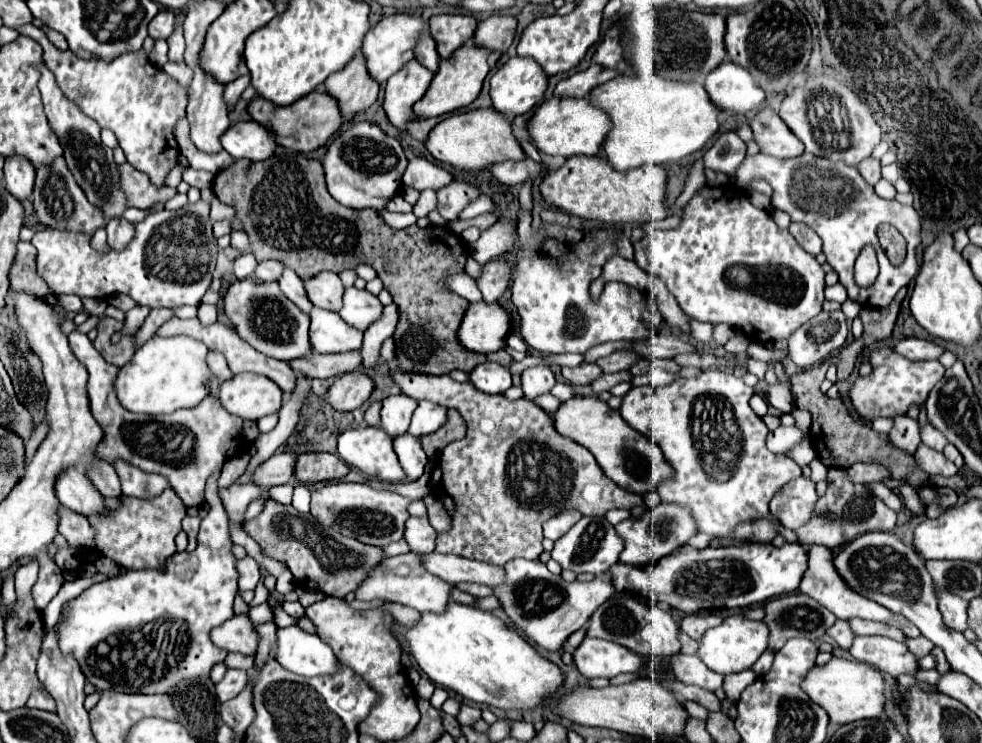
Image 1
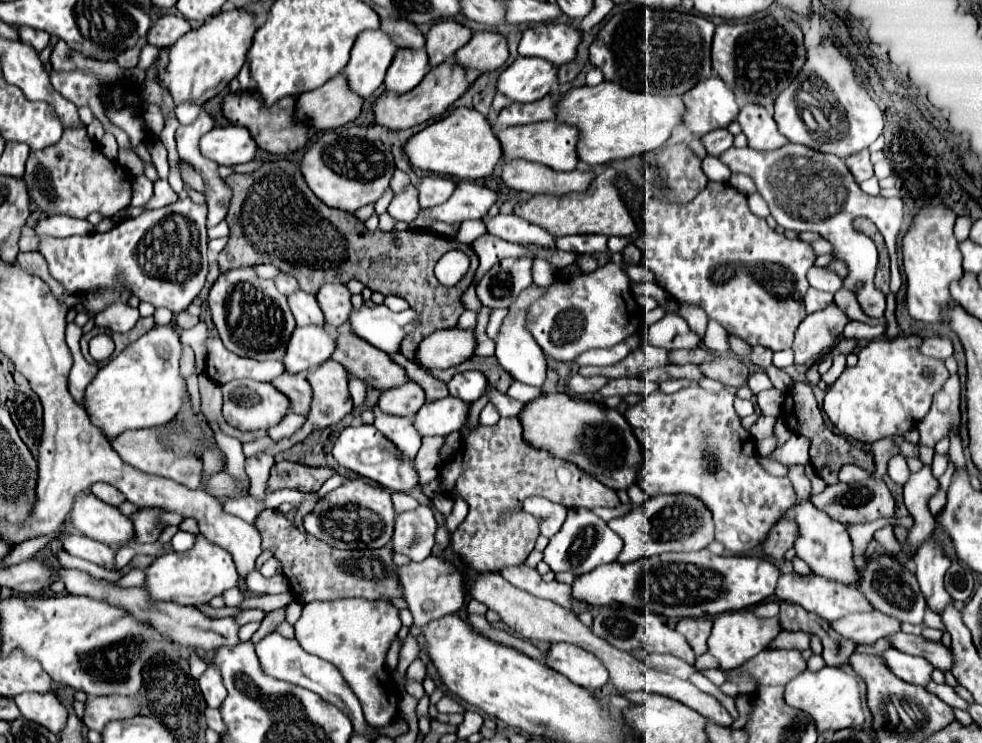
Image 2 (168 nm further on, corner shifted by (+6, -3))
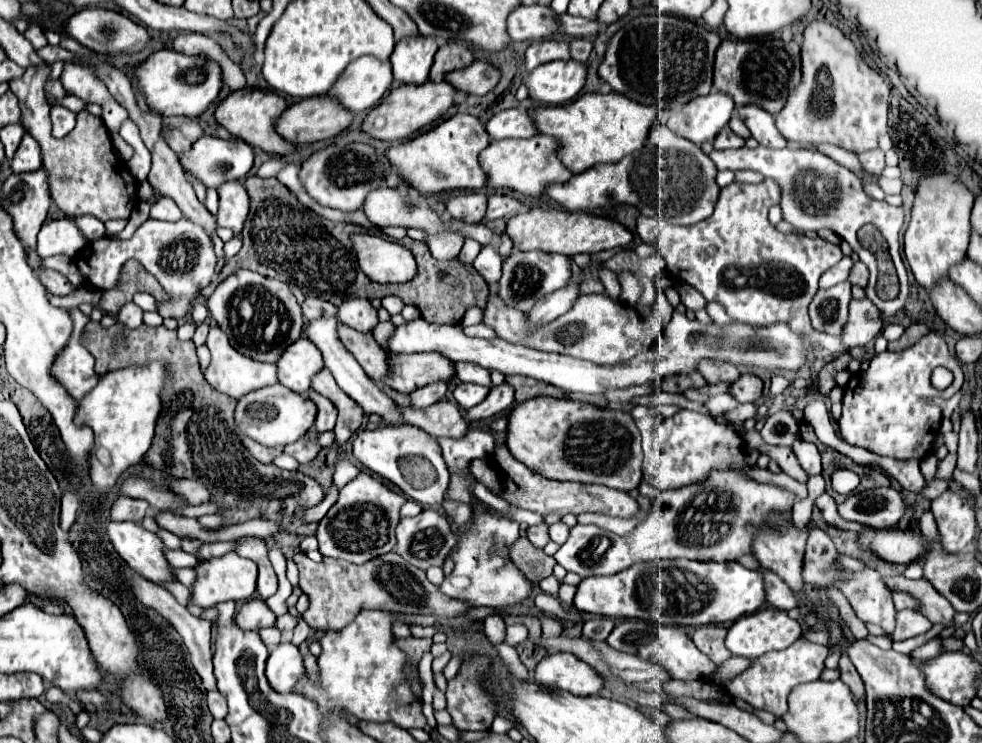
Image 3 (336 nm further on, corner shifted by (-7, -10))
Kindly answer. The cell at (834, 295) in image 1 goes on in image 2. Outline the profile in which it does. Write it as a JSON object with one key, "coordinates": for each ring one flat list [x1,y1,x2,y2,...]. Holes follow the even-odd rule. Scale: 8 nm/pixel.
{"coordinates":[[811,267,807,279,809,279,809,285,813,289,819,289,819,291,835,293,835,291,841,289,841,277,837,277,835,273,827,271,825,267]]}

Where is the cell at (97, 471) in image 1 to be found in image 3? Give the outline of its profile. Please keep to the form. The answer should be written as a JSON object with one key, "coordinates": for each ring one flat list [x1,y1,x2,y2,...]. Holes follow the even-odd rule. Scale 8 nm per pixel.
{"coordinates":[[120,496,112,506,112,520,114,522,124,522,124,520,142,522,142,518,146,516,146,510,148,510,148,502,146,500]]}

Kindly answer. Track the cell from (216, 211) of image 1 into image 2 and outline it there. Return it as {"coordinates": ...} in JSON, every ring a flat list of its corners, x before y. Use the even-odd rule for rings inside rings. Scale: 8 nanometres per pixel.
{"coordinates":[[183,163,185,165,185,173,183,173,183,181,187,181,195,191,199,191,199,193,203,193,205,195,205,183,203,183,203,179,201,179,201,175,197,173,197,171,193,171,193,167,189,167,187,163]]}

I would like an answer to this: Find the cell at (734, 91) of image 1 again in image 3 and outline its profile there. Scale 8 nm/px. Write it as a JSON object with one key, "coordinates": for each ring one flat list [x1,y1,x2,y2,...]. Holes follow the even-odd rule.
{"coordinates":[[712,90,706,96,690,100,676,116,670,118,668,126,676,134,700,146,702,142,712,142,714,136,724,126,728,126,732,110,734,102,730,102,726,94,718,94,716,90]]}

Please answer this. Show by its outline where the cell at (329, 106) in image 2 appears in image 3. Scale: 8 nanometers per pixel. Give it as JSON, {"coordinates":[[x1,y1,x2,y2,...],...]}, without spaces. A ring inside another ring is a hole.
{"coordinates":[[318,96,318,98,308,98,308,100,300,100,292,106,288,106,282,116,274,122,274,130,286,140,286,142,294,142,294,144,312,144,318,140,328,140,334,138,336,134,340,134,350,122,352,122,354,114,350,114,348,110,344,110,340,104,334,104,332,98,328,96]]}

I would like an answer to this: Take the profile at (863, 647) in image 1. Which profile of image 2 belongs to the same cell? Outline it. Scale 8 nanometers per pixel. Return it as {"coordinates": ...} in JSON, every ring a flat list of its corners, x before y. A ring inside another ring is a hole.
{"coordinates":[[885,649,885,651,879,651,877,655,883,659,883,663,889,667,889,671,905,683,925,685,927,681,931,681,933,665,927,659,905,655,897,649]]}

